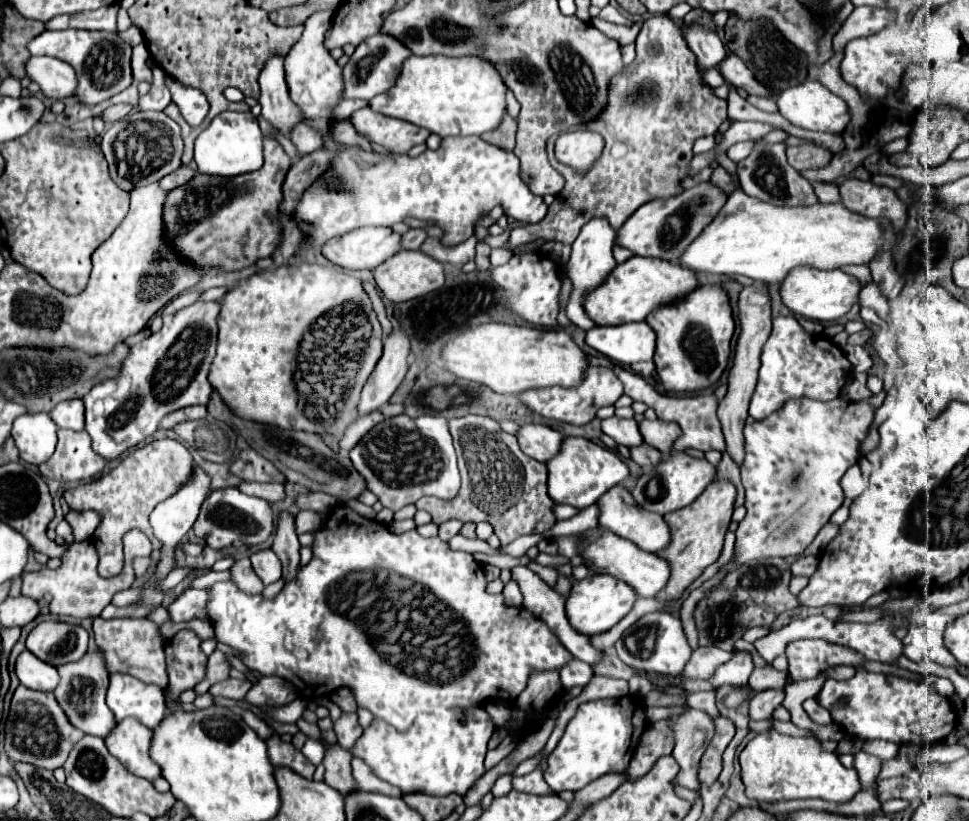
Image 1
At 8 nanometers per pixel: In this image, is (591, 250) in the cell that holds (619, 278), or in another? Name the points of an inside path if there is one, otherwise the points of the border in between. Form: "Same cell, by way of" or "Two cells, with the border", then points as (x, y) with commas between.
Two cells, with the border (596, 325), (585, 314), (585, 309), (583, 308), (585, 296), (592, 289), (599, 286), (599, 284), (602, 284), (610, 274), (610, 271), (618, 263)

